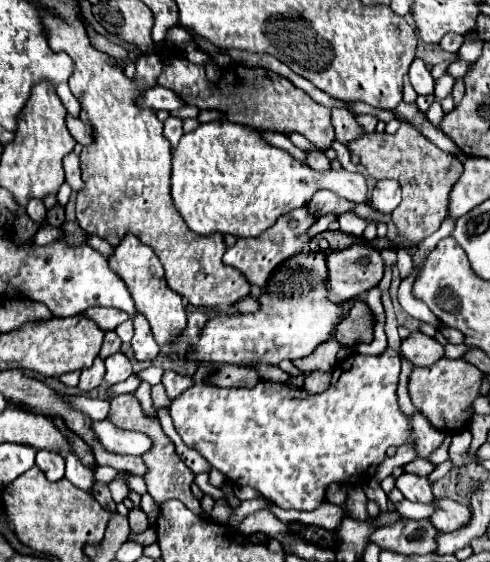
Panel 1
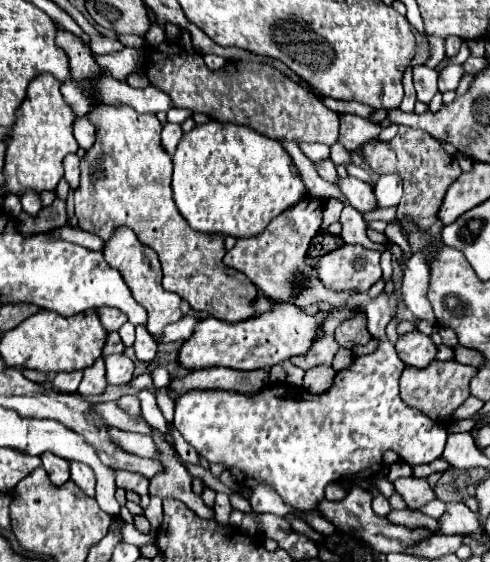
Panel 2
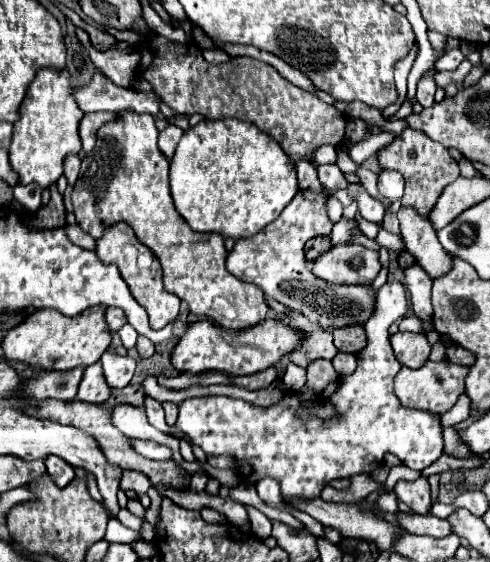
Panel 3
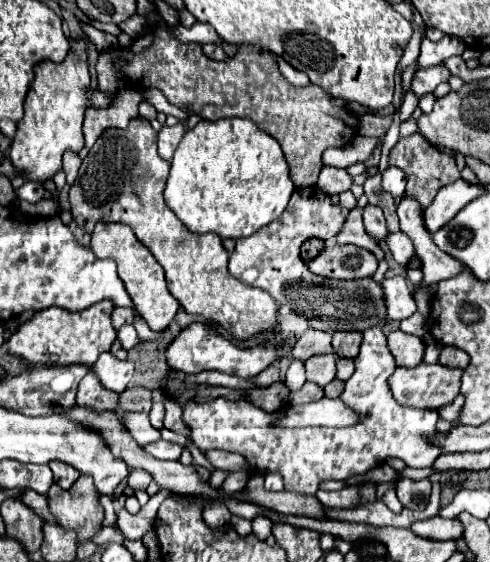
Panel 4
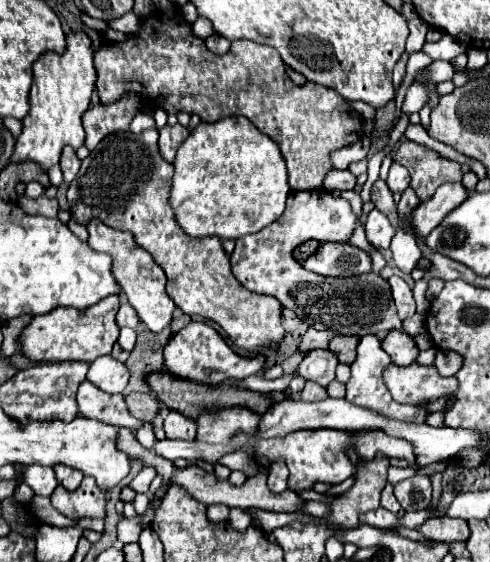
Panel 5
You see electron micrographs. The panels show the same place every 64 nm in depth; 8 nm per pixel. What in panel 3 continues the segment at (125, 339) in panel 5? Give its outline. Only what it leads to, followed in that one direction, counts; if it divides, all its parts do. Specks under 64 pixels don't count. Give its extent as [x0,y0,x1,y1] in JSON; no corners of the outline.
[118,324,138,348]

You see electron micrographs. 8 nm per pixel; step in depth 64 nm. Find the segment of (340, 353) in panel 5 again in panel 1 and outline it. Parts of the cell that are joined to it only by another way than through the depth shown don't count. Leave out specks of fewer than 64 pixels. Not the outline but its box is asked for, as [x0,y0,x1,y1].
[334,302,374,346]

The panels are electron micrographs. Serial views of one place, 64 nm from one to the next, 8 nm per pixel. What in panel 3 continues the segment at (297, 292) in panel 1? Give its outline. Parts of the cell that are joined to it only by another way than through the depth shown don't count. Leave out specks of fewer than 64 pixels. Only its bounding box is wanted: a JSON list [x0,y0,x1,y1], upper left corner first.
[170,318,300,376]

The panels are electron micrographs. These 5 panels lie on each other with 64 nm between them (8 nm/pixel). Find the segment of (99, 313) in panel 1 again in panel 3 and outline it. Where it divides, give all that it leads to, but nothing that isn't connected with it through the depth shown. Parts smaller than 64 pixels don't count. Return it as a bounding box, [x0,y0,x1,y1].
[106,308,126,332]

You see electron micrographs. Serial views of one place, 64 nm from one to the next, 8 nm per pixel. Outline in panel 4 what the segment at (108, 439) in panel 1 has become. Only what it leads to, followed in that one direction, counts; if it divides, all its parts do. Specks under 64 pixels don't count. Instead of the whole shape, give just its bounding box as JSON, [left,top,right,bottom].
[146,440,184,460]

